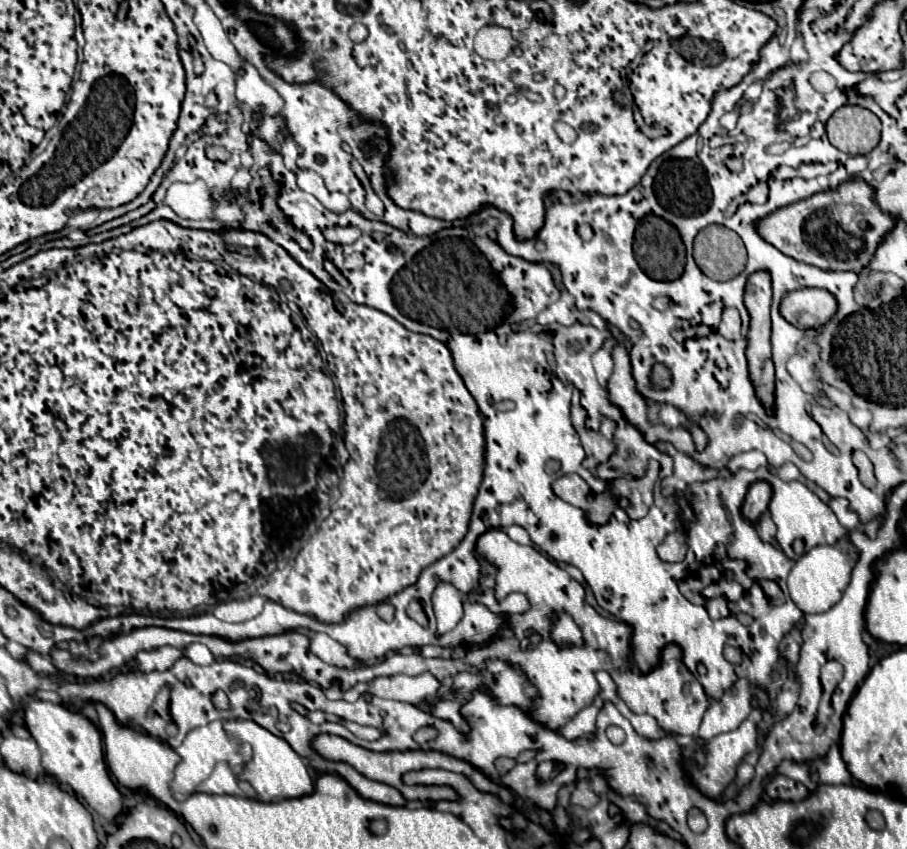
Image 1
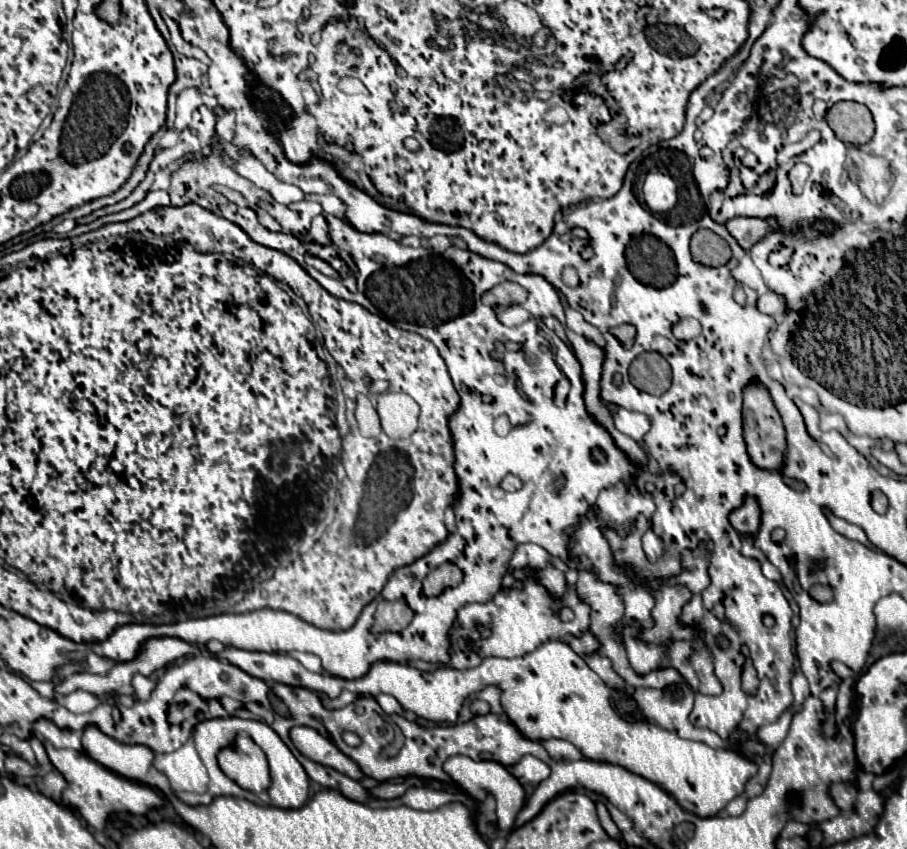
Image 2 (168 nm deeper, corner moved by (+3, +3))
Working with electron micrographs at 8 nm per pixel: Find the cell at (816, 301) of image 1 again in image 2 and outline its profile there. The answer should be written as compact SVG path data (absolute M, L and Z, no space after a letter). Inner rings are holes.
M766 292L762 296L758 296L758 302L756 302L756 308L762 312L762 314L768 314L768 316L782 316L786 312L786 302L784 298L780 298L778 294L774 292Z

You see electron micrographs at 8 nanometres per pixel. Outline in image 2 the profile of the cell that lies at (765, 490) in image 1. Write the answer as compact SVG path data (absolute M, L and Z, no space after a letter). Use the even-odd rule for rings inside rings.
M746 498L746 502L736 508L734 512L730 512L728 516L732 528L736 532L740 532L742 536L754 536L758 532L760 526L760 506L754 498Z

